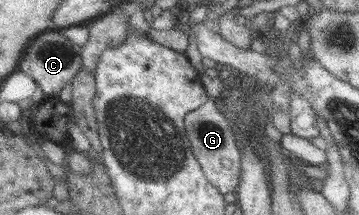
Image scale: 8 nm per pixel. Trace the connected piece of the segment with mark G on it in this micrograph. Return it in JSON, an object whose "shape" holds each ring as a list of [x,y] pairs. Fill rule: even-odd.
{"shape":[[[215,97],[209,98],[201,107],[187,113],[184,119],[186,137],[191,142],[192,152],[198,159],[200,166],[202,167],[205,177],[224,195],[230,191],[235,191],[240,184],[240,177],[242,172],[242,155],[237,143],[235,142],[235,133],[233,128],[229,126],[227,118],[222,112],[219,112],[215,105]]]}

